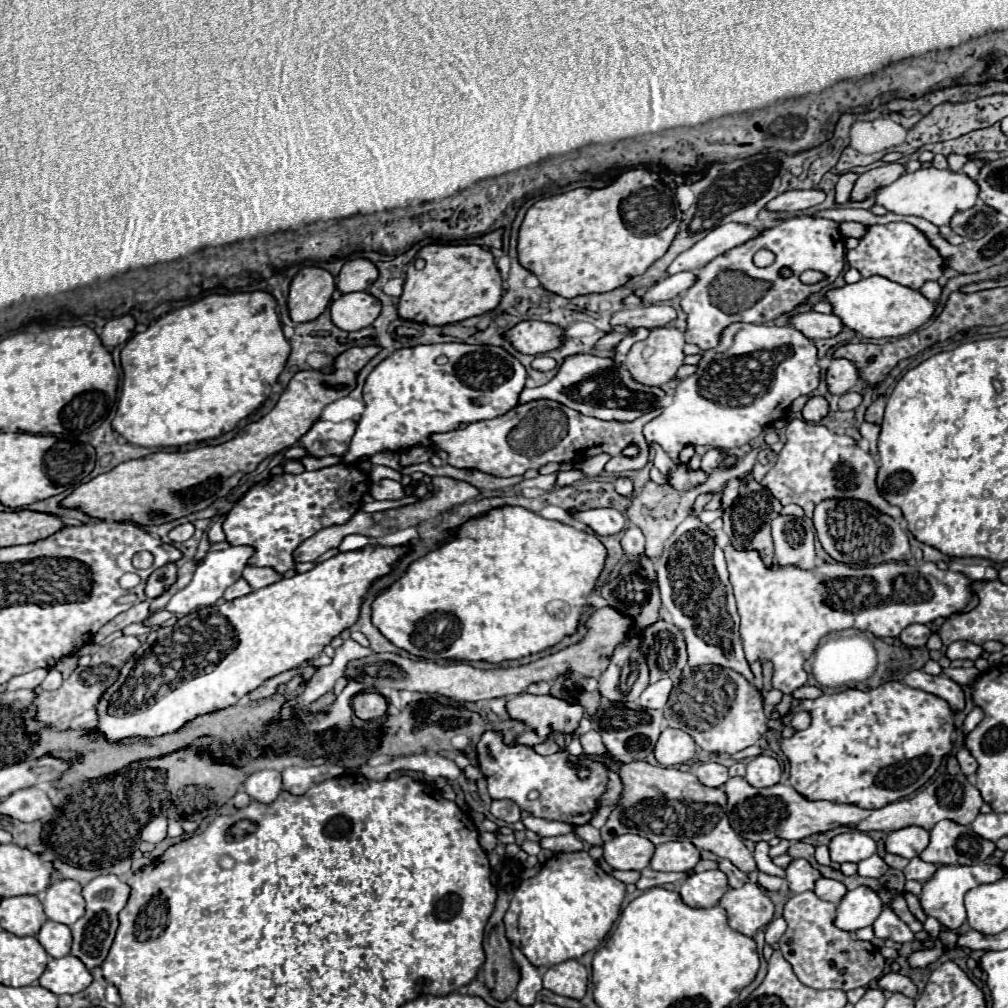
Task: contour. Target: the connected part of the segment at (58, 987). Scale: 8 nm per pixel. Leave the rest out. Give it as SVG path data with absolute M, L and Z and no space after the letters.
M64 956L50 960L44 974L40 976L40 986L54 994L78 994L92 982L90 972L76 956Z

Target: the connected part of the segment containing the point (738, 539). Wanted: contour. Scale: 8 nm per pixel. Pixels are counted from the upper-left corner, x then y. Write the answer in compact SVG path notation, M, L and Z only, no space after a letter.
M752 482L750 488L740 492L738 504L734 504L726 514L724 514L724 528L728 532L728 538L736 550L756 550L768 566L774 564L774 546L772 546L772 534L770 534L770 522L780 514L782 506L780 502L760 484Z

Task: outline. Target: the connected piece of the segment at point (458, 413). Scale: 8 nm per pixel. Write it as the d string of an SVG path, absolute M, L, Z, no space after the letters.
M464 342L426 344L414 348L400 348L382 360L364 384L366 410L356 426L356 434L342 462L354 464L360 456L372 456L382 450L406 452L416 446L432 448L432 434L458 430L460 424L472 424L506 414L518 406L520 392L526 384L526 368L510 352L500 346L472 346Z

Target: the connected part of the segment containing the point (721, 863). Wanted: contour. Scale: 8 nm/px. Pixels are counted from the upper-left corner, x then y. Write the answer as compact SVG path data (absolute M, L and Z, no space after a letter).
M718 858L716 862L718 862L718 868L728 876L728 882L730 882L732 888L740 888L740 886L744 886L748 882L748 876L744 872L740 872L732 862L728 862L724 858Z

